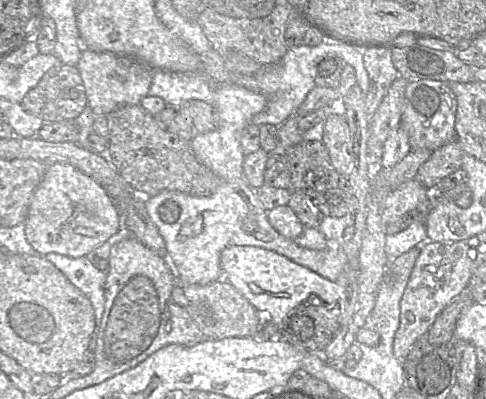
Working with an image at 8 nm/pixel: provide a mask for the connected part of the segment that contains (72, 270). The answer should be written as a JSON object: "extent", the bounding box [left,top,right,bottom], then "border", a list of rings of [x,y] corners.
{"extent":[41,253,107,351],"border":[[[57,253],[41,256],[58,268],[90,300],[95,313],[95,327],[89,351],[95,349],[105,310],[107,273],[98,270],[87,257],[72,258]]]}

